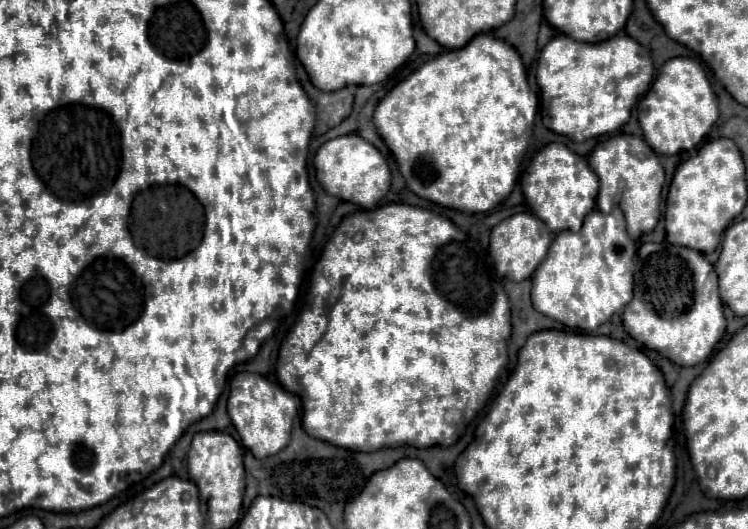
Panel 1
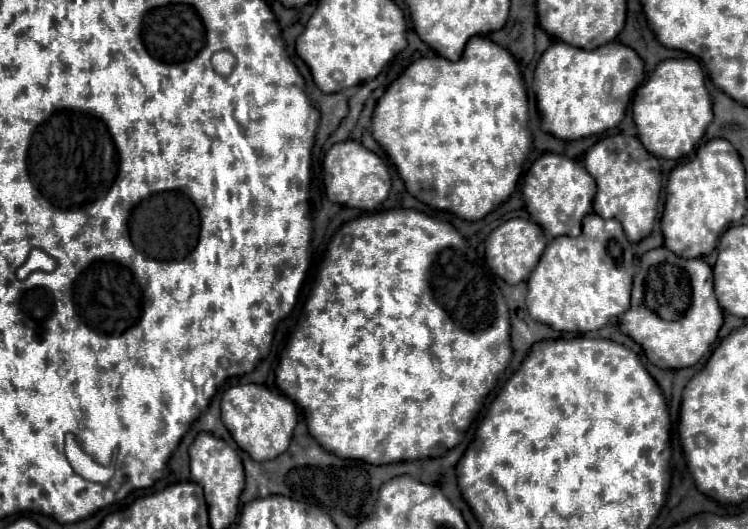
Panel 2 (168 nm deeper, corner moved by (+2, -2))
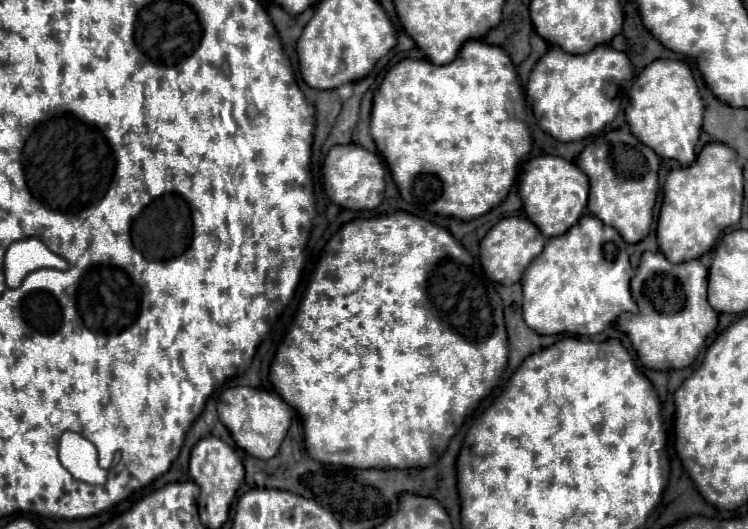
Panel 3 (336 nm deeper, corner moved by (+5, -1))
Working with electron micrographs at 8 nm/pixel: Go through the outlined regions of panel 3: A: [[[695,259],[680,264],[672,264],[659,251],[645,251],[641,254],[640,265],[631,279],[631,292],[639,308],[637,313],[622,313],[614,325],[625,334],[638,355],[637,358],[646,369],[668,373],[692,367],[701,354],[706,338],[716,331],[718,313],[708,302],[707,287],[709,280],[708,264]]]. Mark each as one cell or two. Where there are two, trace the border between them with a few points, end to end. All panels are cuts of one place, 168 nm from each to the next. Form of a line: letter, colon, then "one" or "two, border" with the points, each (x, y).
A: one

